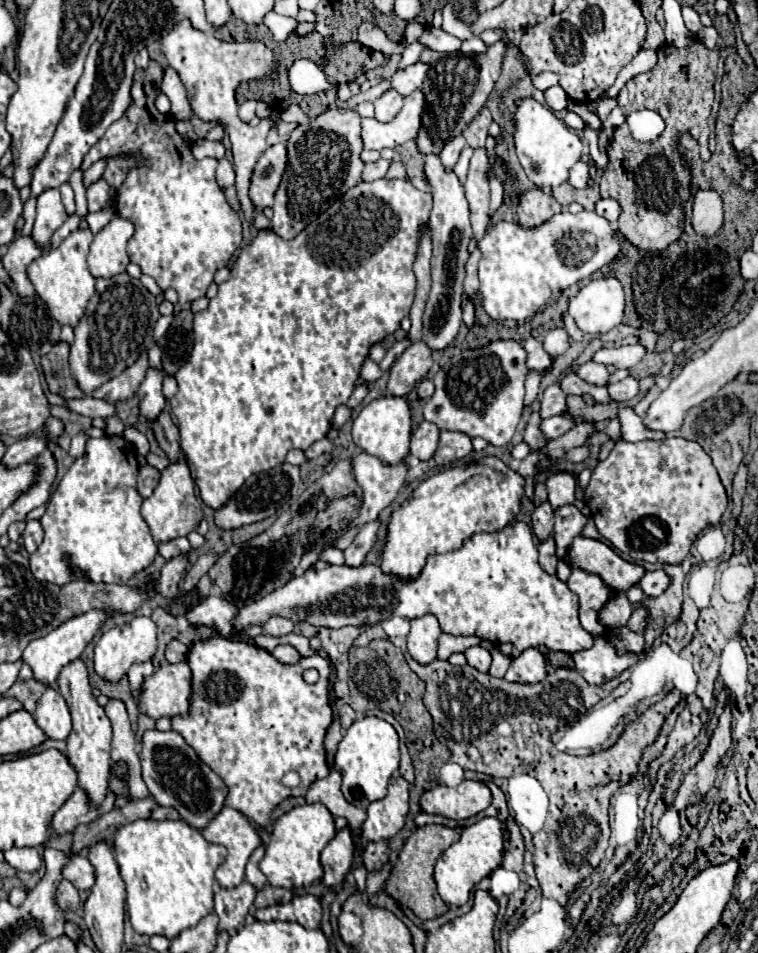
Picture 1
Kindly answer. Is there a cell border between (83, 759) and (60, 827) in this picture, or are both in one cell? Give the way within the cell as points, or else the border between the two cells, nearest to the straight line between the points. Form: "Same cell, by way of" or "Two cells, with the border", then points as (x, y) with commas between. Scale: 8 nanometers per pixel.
Two cells, with the border (78, 786), (84, 789), (85, 794), (88, 794), (89, 802), (92, 802), (93, 806), (103, 803), (104, 797), (106, 797), (106, 793), (110, 788)

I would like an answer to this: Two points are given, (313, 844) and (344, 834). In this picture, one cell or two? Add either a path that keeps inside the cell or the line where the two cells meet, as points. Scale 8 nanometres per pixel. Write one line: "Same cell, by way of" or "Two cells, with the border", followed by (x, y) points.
Two cells, with the border (321, 882), (324, 876), (322, 862), (320, 861), (321, 854), (324, 847), (334, 839), (337, 830)

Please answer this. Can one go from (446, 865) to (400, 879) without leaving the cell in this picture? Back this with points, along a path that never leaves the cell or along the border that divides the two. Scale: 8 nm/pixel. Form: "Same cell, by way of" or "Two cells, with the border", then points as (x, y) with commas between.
Two cells, with the border (451, 908), (447, 906), (447, 903), (444, 903), (444, 900), (438, 893), (434, 879), (434, 869), (440, 855), (450, 845), (459, 841), (460, 835)

